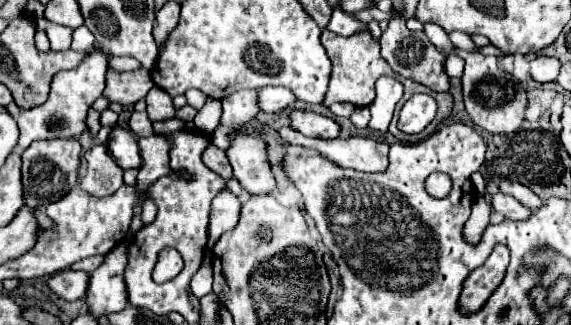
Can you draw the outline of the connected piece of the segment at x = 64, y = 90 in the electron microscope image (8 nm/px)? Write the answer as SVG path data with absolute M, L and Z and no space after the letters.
M93 50L77 68L55 74L47 102L43 106L35 106L31 110L21 112L19 118L17 118L19 120L19 130L21 130L19 148L25 150L35 140L49 140L49 138L71 140L71 138L79 138L87 130L85 118L87 118L89 108L103 94L105 72L107 72L107 58L101 52Z

